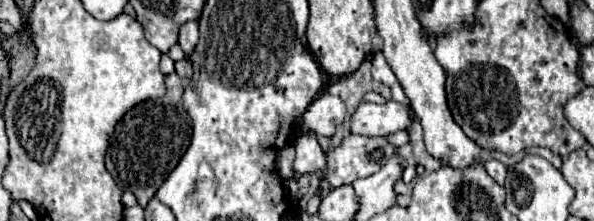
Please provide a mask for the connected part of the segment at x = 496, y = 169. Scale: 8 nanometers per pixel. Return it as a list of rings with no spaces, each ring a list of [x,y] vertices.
[[[487,160],[483,166],[485,166],[487,174],[489,174],[497,184],[503,184],[503,182],[505,182],[507,168],[505,168],[501,162],[497,162],[497,160]]]

